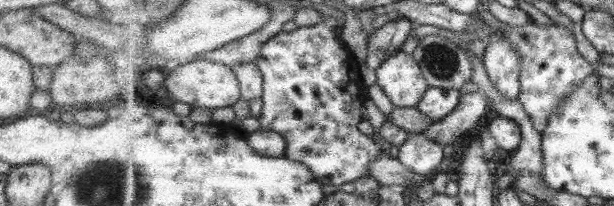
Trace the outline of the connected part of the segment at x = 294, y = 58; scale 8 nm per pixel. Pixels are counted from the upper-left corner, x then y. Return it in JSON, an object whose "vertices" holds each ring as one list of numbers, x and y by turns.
{"vertices":[[323,16,323,22,313,27,301,27,295,28,289,33,279,33,277,36,272,37,261,50,259,58,255,61,259,70,264,73,264,92,262,95,263,108,261,115,258,117,258,121,261,123,262,130,273,131,281,134,288,141,288,149,286,151,286,157,304,163,316,176,317,179,322,181,325,185,340,186,346,183,351,183,359,178,371,175,370,167,372,163,378,160,378,155,383,154,385,151,381,149,379,144,375,142,375,139,371,135,363,135,359,131,359,123,363,121,363,105,365,105,365,97,361,97,361,82,364,78,362,71,356,66,355,57,347,49,347,45,341,40,341,33,343,29,341,21,335,21,329,17]]}

